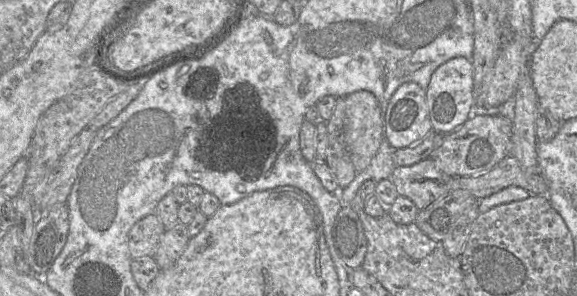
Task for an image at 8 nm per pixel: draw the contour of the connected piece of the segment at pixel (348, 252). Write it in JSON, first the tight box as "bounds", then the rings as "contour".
{"bounds":[333,205,367,269],"contour":[[[343,205],[336,216],[333,245],[349,269],[361,267],[367,252],[367,239],[357,212],[350,205]]]}

